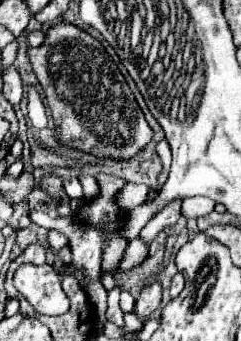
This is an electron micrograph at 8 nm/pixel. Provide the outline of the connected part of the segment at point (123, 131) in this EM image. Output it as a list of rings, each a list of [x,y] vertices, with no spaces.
[[[57,22],[47,30],[43,46],[29,48],[29,60],[53,112],[57,138],[65,146],[95,156],[129,160],[151,142],[153,130],[131,94],[125,76],[91,34],[73,24]]]

